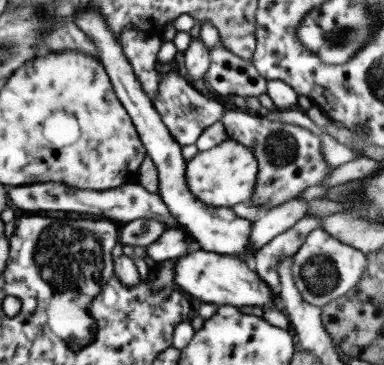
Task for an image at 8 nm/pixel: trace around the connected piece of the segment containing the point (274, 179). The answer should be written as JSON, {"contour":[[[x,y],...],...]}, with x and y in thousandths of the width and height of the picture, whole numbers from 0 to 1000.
{"contour":[[[620,299],[594,301],[576,332],[602,375],[648,403],[672,433],[674,471],[659,562],[685,567],[680,586],[747,551],[771,548],[786,523],[833,507],[865,474],[865,460],[844,436],[844,392],[807,353],[760,337],[708,332],[677,310]]]}

